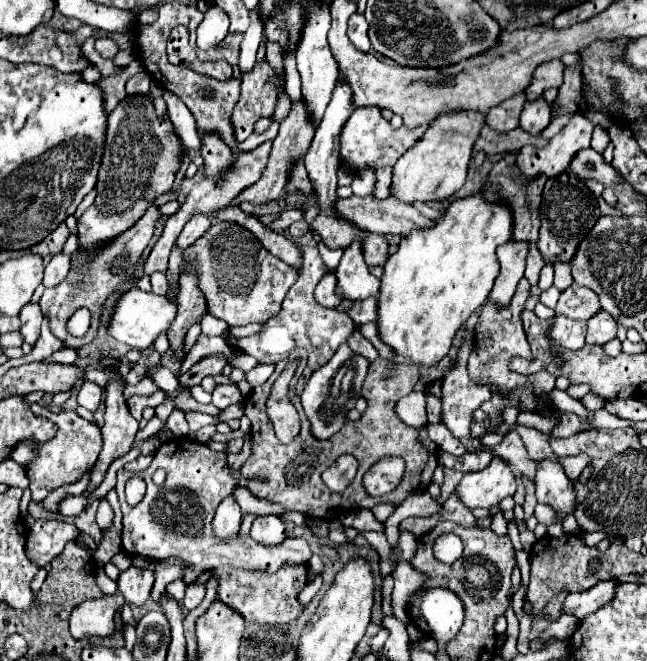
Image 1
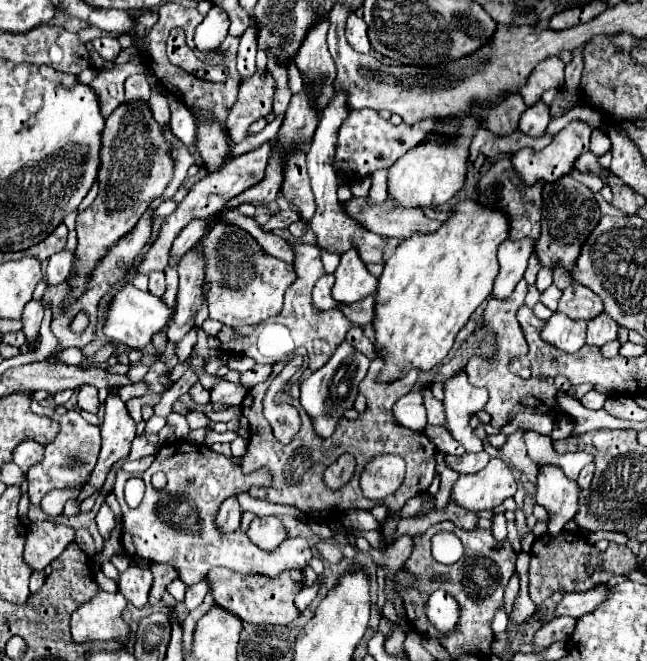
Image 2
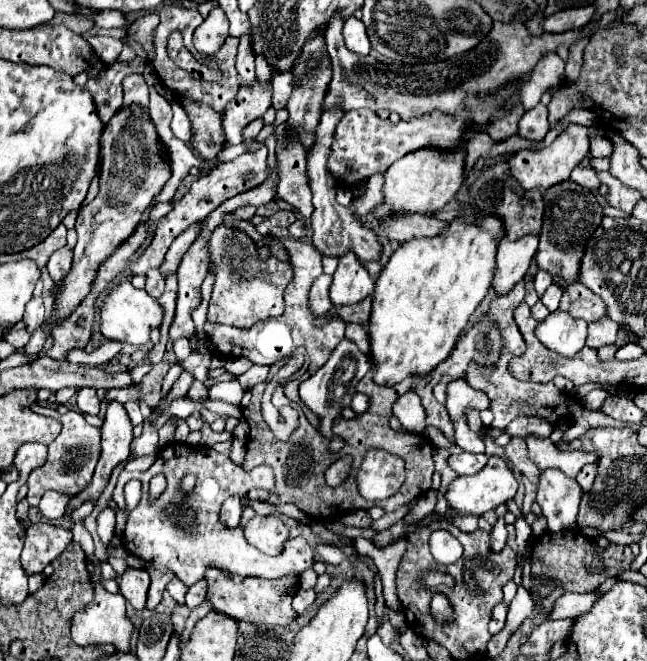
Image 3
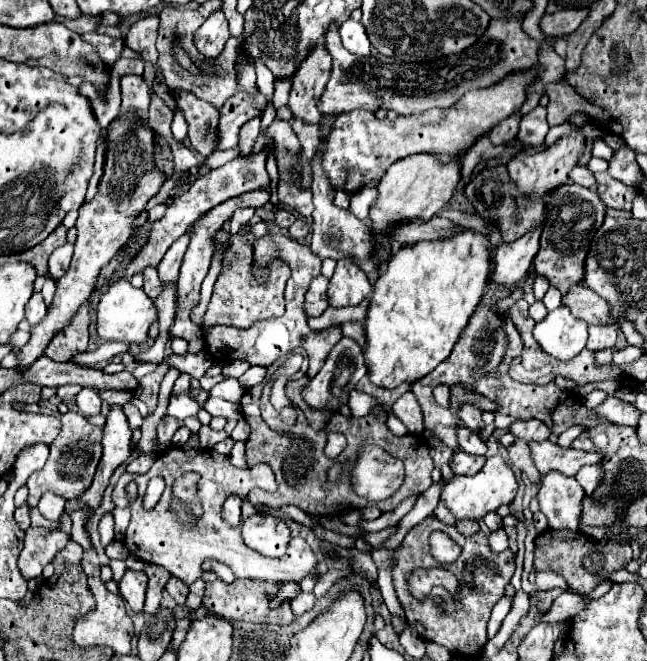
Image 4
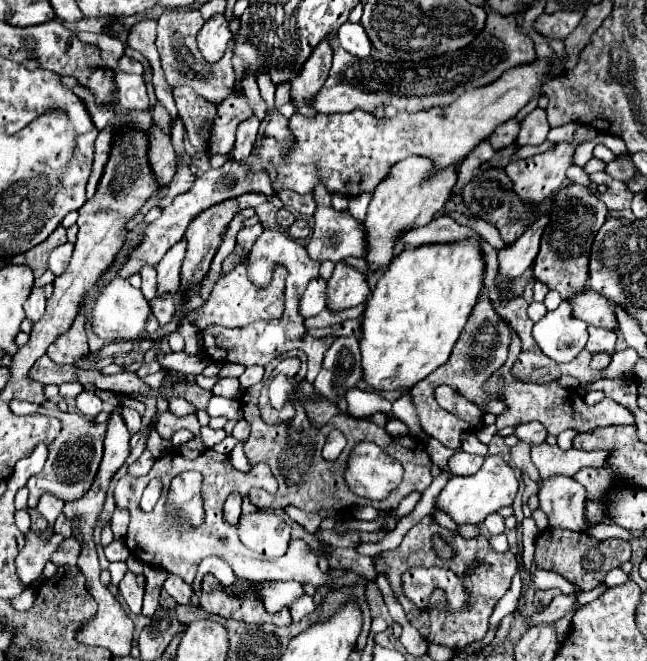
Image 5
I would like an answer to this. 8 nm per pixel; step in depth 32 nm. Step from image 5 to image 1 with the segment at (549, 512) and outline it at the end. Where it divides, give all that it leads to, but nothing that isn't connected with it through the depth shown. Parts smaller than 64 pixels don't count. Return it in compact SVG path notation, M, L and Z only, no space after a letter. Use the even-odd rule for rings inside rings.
M544 460L538 462L536 472L536 500L554 508L556 522L548 526L550 536L562 536L562 520L576 510L576 492L572 480L564 474L564 468L558 462Z

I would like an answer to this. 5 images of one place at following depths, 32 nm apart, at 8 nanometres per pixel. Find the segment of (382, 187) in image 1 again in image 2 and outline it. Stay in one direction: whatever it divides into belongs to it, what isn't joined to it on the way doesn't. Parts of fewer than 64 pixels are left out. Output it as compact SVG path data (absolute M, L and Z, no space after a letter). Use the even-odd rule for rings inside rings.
M376 170L372 174L372 188L368 192L368 204L382 204L386 200L386 174L388 170Z

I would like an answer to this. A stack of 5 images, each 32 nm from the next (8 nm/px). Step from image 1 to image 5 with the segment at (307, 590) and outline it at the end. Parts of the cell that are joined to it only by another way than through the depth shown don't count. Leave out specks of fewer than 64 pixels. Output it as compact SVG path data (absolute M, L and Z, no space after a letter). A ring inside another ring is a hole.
M302 596L300 600L296 600L292 606L290 606L290 616L294 622L302 620L304 616L308 616L310 612L314 612L314 602L310 596Z

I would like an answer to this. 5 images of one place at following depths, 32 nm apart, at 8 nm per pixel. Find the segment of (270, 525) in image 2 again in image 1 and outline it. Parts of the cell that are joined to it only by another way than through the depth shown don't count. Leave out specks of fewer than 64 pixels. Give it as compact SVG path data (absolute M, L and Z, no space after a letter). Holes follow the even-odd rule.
M260 516L252 522L250 536L264 546L276 546L286 538L286 526L278 516Z

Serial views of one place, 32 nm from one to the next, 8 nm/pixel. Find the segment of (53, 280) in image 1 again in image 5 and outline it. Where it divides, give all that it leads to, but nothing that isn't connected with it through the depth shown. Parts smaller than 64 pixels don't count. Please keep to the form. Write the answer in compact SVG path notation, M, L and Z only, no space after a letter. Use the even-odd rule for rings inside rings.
M66 242L66 244L52 250L52 254L50 254L50 270L56 276L60 276L64 272L64 268L68 266L68 260L72 258L72 250L74 250L74 244L70 244L70 242Z

